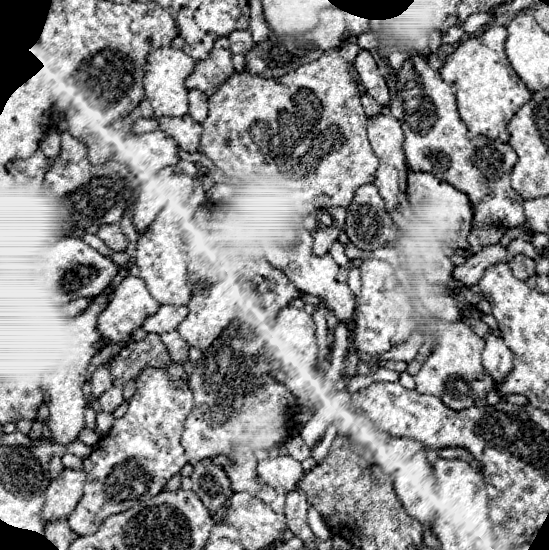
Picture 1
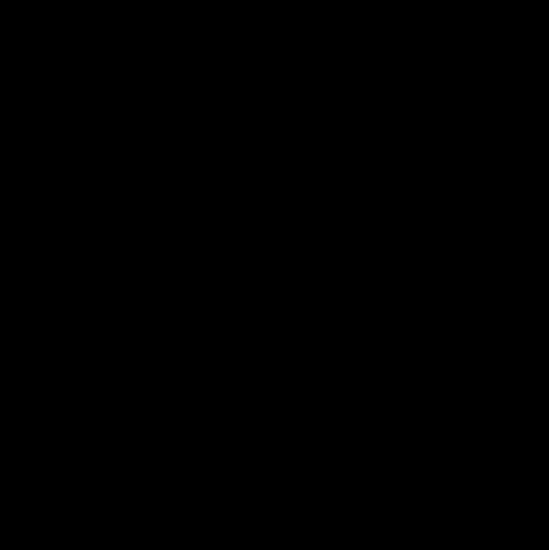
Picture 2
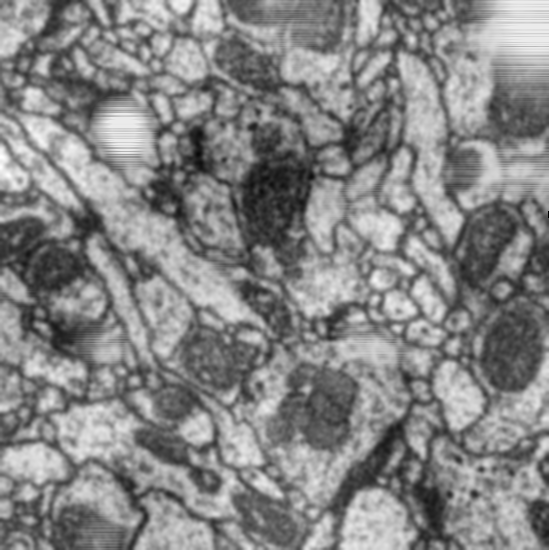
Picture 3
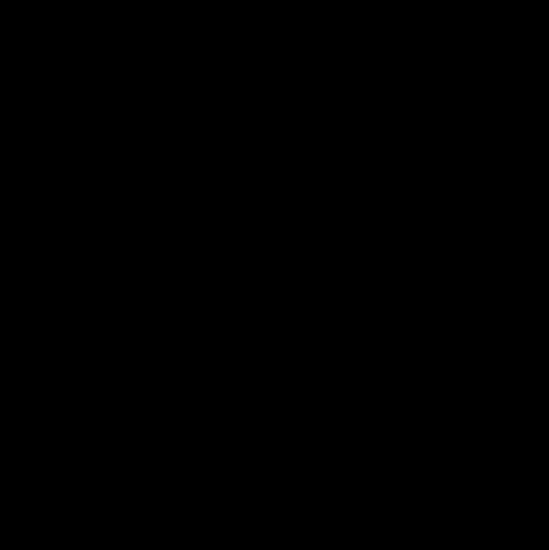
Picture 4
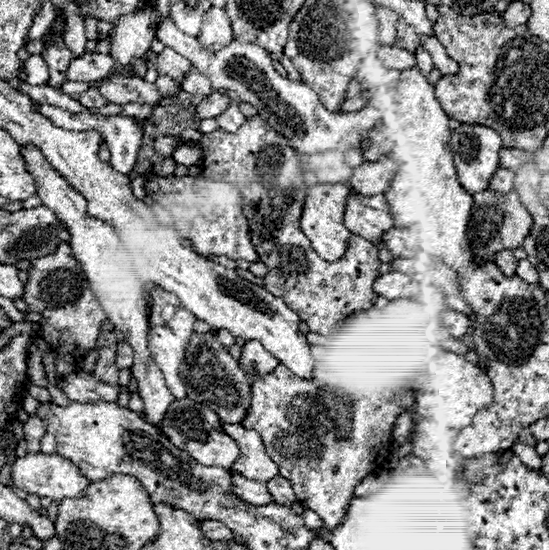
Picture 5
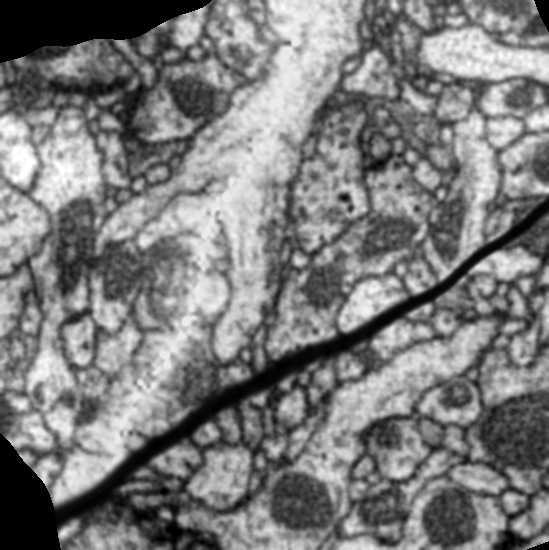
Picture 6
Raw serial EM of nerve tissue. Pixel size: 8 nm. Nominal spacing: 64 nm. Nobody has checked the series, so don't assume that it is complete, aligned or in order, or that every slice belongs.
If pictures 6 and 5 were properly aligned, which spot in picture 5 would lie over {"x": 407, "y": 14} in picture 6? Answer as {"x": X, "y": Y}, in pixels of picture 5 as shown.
{"x": 77, "y": 79}

